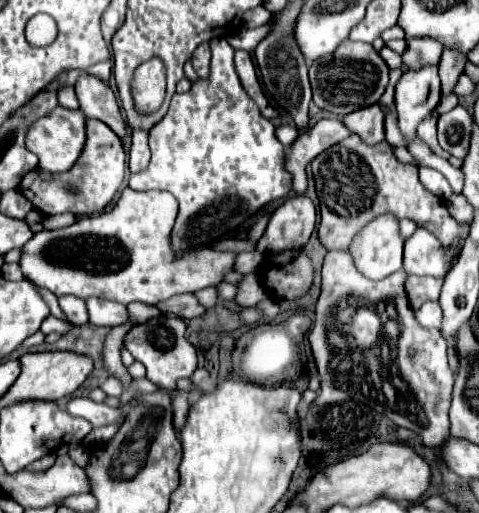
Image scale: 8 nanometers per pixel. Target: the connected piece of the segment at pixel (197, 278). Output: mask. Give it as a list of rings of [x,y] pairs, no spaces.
[[[126,187],[110,211],[102,215],[84,217],[64,229],[36,233],[24,245],[24,251],[20,257],[20,269],[24,277],[28,277],[40,287],[50,289],[56,297],[62,297],[62,295],[74,295],[82,299],[106,297],[110,301],[118,301],[124,305],[132,301],[144,301],[144,303],[156,305],[160,301],[166,301],[172,295],[194,293],[204,287],[212,287],[220,283],[224,273],[232,271],[234,253],[218,253],[208,247],[202,247],[198,251],[192,249],[190,253],[184,253],[184,257],[174,253],[170,245],[170,231],[174,227],[176,213],[178,213],[178,201],[176,197],[172,197],[172,193],[166,193],[166,191],[142,193]]]

